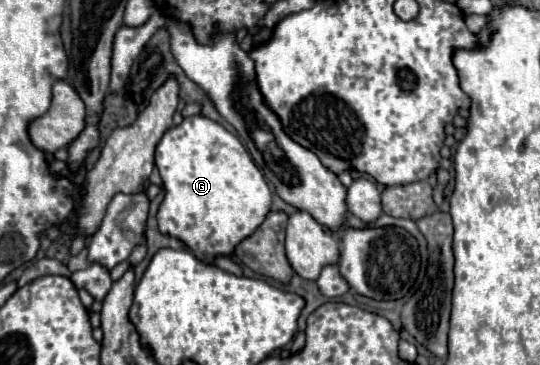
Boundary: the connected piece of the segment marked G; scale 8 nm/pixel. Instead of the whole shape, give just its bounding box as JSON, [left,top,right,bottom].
[156,115,270,263]

